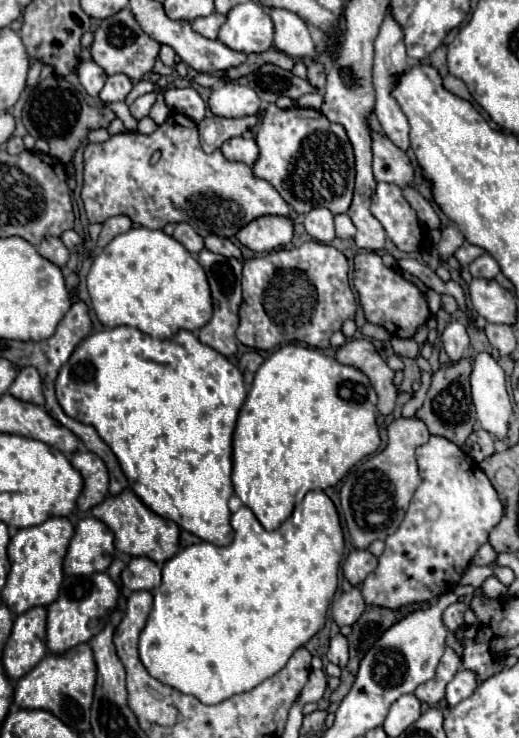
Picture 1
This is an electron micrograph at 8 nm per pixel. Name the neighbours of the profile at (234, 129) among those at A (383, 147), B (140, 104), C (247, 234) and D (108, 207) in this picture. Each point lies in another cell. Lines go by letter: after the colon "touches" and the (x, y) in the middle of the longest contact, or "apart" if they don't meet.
A: apart
B: apart
C: apart
D: touches (200, 142)

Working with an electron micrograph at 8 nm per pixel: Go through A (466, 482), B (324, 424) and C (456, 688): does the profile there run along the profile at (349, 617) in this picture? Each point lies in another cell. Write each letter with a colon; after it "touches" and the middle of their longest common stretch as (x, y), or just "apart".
A: touches (362, 595)
B: apart
C: apart

